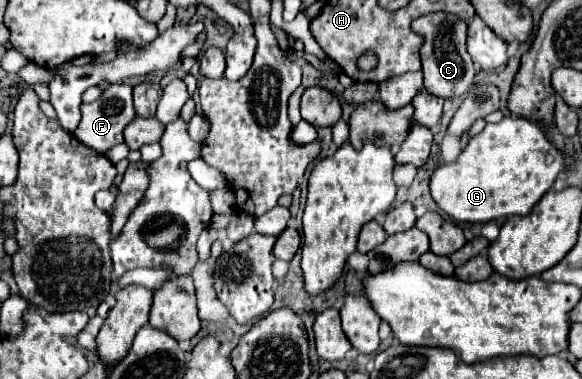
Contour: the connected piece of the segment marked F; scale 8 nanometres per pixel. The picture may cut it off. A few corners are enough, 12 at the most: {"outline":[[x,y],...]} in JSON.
{"outline":[[109,86],[81,104],[73,132],[105,154],[135,118],[131,86]]}

